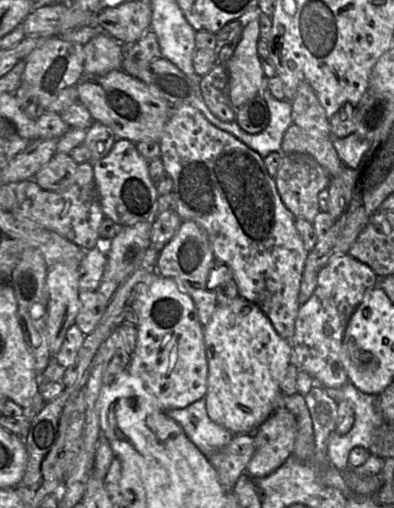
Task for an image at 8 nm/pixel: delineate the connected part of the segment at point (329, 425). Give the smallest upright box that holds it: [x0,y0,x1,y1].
[303,383,338,453]

